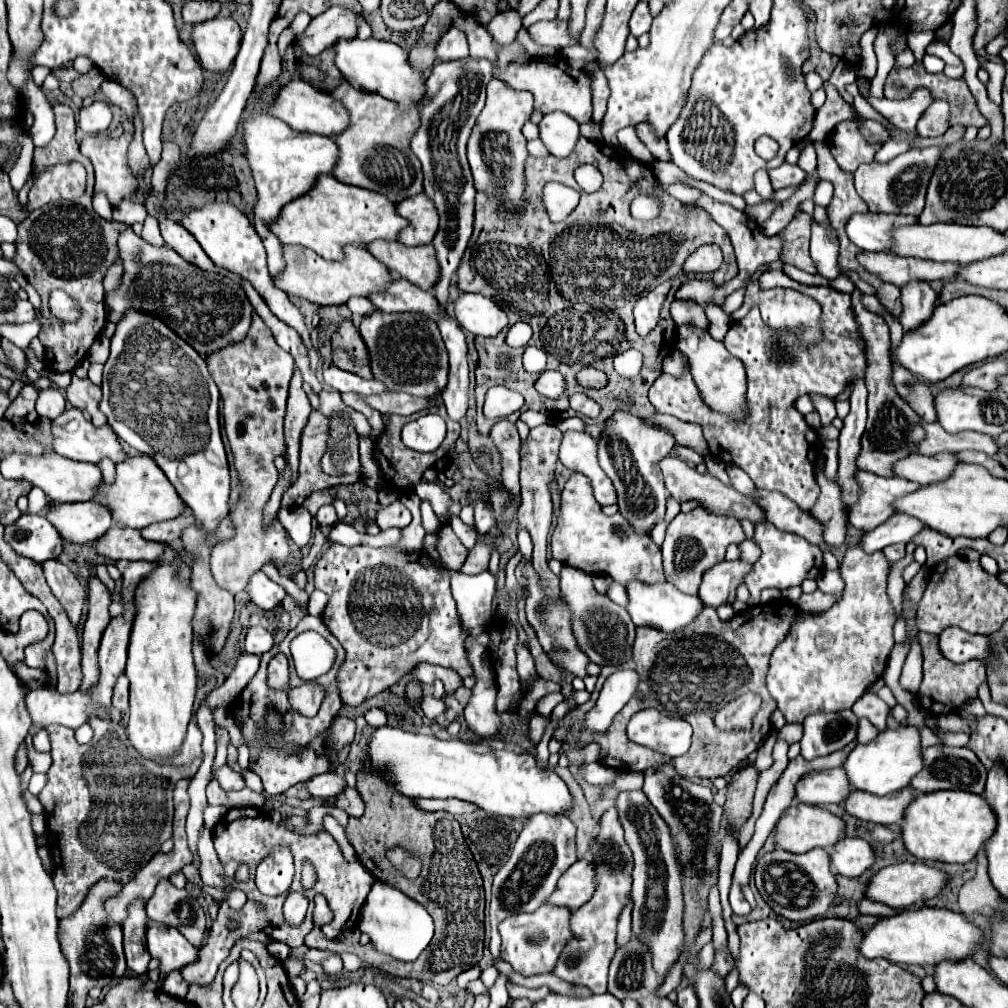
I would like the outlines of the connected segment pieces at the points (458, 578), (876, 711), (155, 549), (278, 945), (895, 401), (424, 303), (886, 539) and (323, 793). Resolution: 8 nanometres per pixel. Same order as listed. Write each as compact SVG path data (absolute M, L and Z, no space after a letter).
M448 570L452 578L452 594L468 636L482 634L492 622L492 598L496 594L496 576L488 570L476 576Z
M864 694L860 700L856 700L856 704L852 706L852 712L858 718L868 718L876 728L884 730L886 728L886 716L890 712L888 704L884 700L880 700L876 694Z
M110 528L104 538L94 542L98 554L104 554L112 560L156 560L164 554L166 546L160 542L150 542L140 536L140 530Z
M270 942L268 944L268 950L270 950L270 954L272 956L276 956L278 960L286 960L288 958L288 952L290 952L290 946L288 944L284 944L284 942Z
M854 288L852 306L860 324L862 338L866 342L866 388L868 388L868 424L862 438L862 450L858 456L858 468L874 472L878 476L892 476L894 464L916 452L916 446L924 440L922 418L904 402L890 380L890 334L882 316L872 314L862 304L862 292Z
M396 278L388 290L368 296L382 312L418 312L434 322L444 318L444 310L432 292L420 290L404 278Z
M898 512L890 520L886 520L882 526L874 528L872 532L866 532L862 536L862 546L866 552L876 552L896 542L908 544L920 530L924 530L924 522Z
M338 772L318 774L316 778L310 778L306 782L308 796L312 796L312 798L324 798L324 800L336 798L338 794L344 792L344 788L346 788L346 780Z

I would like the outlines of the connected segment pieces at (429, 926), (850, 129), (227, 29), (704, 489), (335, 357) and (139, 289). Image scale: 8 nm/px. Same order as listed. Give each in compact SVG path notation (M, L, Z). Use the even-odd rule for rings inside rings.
M374 882L362 910L360 910L360 920L358 920L358 930L370 936L372 946L388 954L396 960L412 962L420 956L420 952L430 944L432 934L434 934L434 922L432 916L426 912L424 906L408 898L404 892L384 884L384 882Z
M858 118L840 122L834 128L834 138L830 134L826 144L830 146L834 160L838 162L838 166L844 172L854 172L860 164L872 162L874 154L882 146L882 144L874 144L874 142L864 140L864 136L860 132L860 120ZM832 140L834 140L834 146L832 146Z
M212 18L210 22L194 26L192 40L202 68L226 72L240 50L242 30L232 18Z
M668 456L668 458L664 458L664 462L660 462L660 468L662 468L662 476L664 476L664 482L666 482L666 488L670 490L670 494L672 494L678 502L694 500L694 502L698 502L702 508L706 508L706 510L712 512L712 514L734 516L734 518L738 518L738 520L746 518L746 520L750 520L752 524L766 520L764 510L762 510L752 498L746 498L746 496L742 496L740 492L736 492L734 488L724 486L718 478L714 478L714 476L710 476L710 474L698 474L694 468L690 468L690 466L688 466L684 460L680 460L680 458Z
M342 320L330 336L332 342L332 362L340 370L358 374L360 378L370 380L372 370L370 370L370 354L368 348L358 332L358 328L352 324L352 320Z
M130 226L120 232L118 246L126 272L120 288L106 296L110 322L118 322L128 308L148 310L148 314L158 314L168 322L168 326L172 326L172 330L176 330L176 334L180 334L180 338L184 338L202 356L210 356L212 352L244 338L252 322L252 304L228 278L202 272L168 246L150 246L136 236ZM134 256L140 256L138 264L134 262Z

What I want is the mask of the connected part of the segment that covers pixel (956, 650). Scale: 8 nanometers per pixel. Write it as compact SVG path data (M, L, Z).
M946 628L940 634L940 650L952 662L968 662L972 658L986 658L988 638L980 634L968 634L960 628Z

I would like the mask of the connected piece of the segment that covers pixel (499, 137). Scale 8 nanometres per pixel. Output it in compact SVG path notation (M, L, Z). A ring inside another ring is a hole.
M492 78L488 82L486 106L478 116L468 140L468 162L474 176L474 188L476 192L484 192L486 196L494 196L498 200L496 212L504 222L520 222L528 206L528 200L524 198L524 162L528 158L528 150L520 128L530 120L530 114L532 94L512 90L504 86L504 82Z

